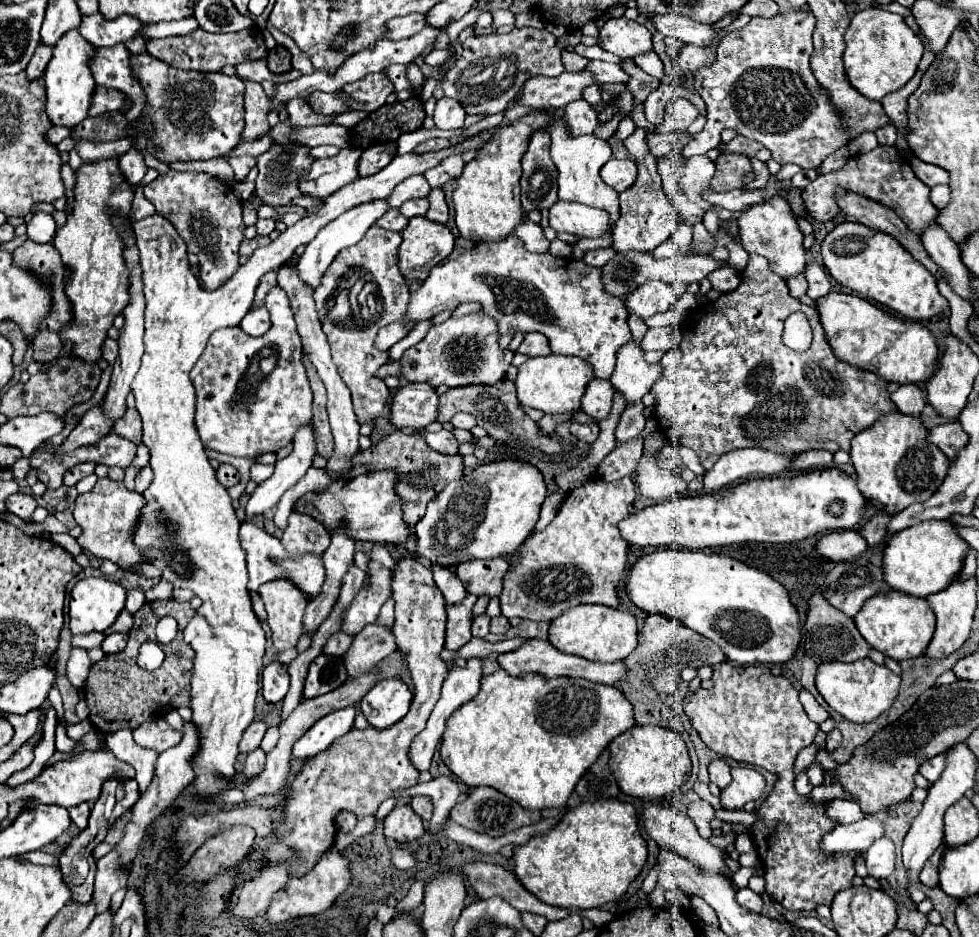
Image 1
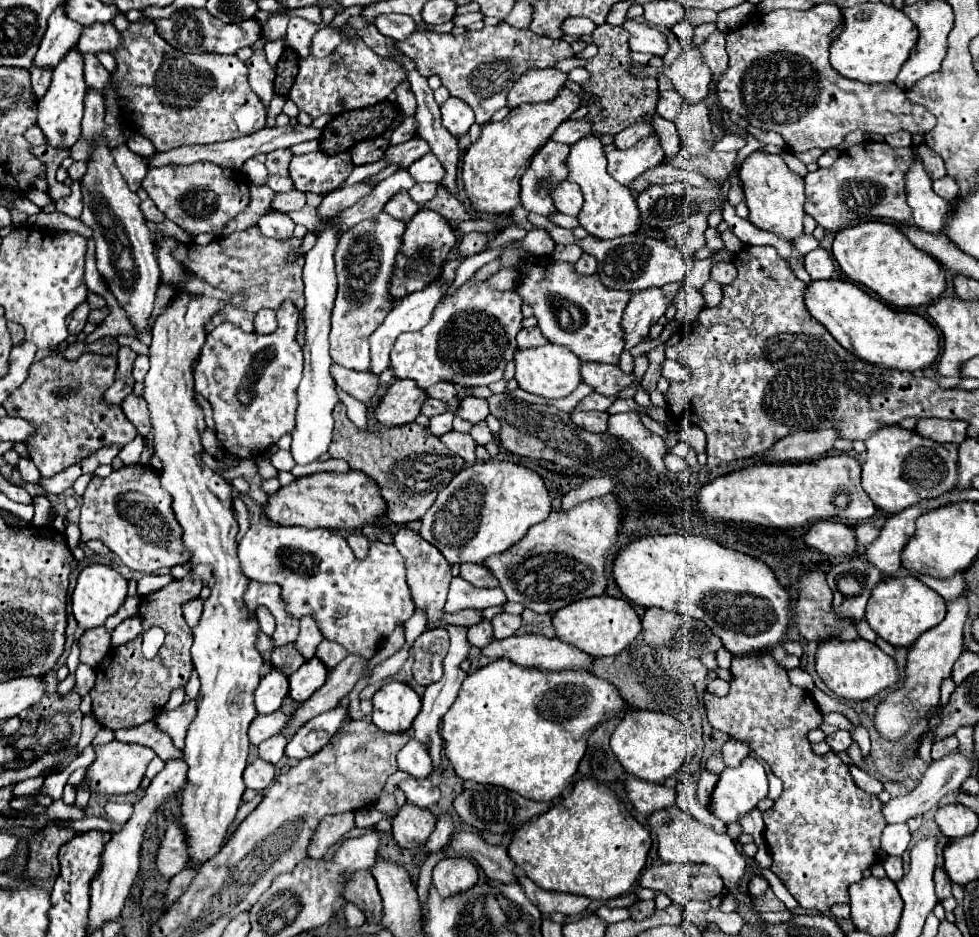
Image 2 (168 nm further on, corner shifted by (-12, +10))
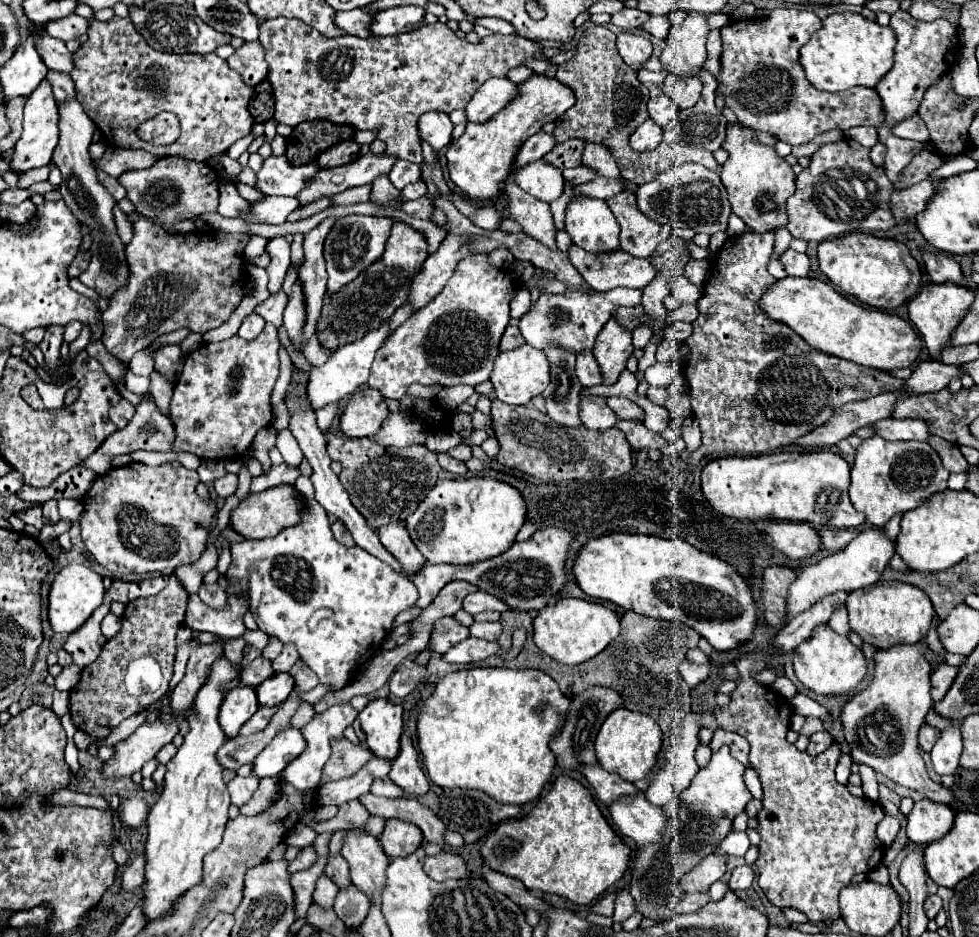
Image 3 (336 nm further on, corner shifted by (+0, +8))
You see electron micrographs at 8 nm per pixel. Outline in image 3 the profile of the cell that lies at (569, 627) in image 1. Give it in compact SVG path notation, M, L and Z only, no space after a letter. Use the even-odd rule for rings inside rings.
M561 598L555 604L539 610L539 614L533 620L533 640L537 648L551 656L555 662L581 664L605 650L607 644L619 634L619 628L619 618L611 608L599 602Z

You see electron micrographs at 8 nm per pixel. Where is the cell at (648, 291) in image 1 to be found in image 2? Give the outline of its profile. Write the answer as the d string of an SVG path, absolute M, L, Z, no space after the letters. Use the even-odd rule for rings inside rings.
M661 288L631 292L631 302L627 304L623 316L623 330L625 330L625 350L639 344L647 334L651 324L655 324L665 310L669 308L667 298L663 298Z

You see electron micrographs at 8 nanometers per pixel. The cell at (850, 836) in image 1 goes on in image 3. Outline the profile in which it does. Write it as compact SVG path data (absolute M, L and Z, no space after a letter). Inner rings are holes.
M951 720L951 724L941 730L939 740L935 742L931 750L933 768L937 774L955 774L959 768L959 756L961 756L961 720Z

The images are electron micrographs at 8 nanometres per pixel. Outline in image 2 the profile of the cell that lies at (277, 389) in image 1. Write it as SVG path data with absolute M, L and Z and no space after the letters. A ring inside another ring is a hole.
M287 300L277 308L279 328L273 334L257 334L243 332L239 326L231 322L219 324L203 346L203 352L195 366L195 390L203 398L207 398L213 406L213 420L217 426L217 438L223 448L235 458L257 458L271 444L277 444L281 436L291 434L295 430L295 410L297 410L297 388L303 378L303 350L297 344L299 330L299 310Z

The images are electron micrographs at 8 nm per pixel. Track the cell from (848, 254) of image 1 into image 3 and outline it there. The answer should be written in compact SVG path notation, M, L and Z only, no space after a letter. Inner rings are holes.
M853 232L849 236L821 242L817 250L817 260L821 274L827 276L829 282L837 286L843 294L855 296L859 302L871 308L891 310L905 302L909 296L913 296L919 288L921 274L911 274L907 270L903 254L907 254L907 248L901 242Z

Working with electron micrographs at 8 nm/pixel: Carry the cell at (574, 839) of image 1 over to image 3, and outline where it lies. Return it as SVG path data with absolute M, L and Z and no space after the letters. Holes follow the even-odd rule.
M559 776L527 816L499 824L479 852L491 870L521 880L529 890L541 890L587 906L623 876L631 850L607 824L591 792L577 780Z

